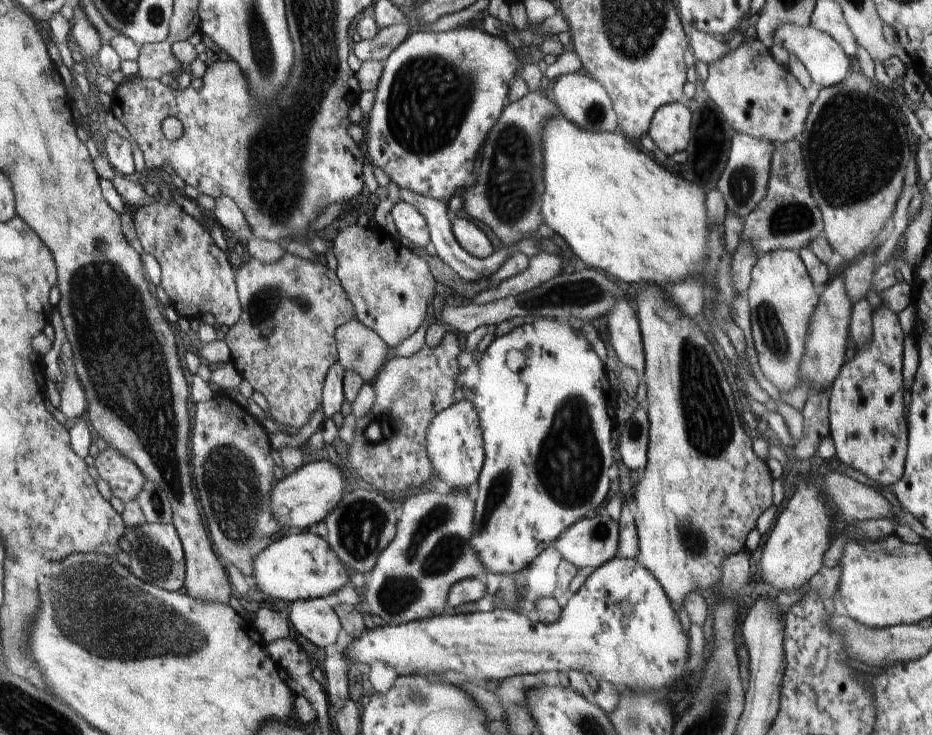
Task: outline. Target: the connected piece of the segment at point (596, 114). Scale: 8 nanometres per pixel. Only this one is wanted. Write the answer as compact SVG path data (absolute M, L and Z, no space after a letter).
M586 72L568 73L559 76L551 84L548 94L555 101L559 112L578 128L589 133L618 133L617 116L606 89Z

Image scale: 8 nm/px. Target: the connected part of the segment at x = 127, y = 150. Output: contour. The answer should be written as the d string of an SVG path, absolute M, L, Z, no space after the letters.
M108 131L104 136L103 143L104 150L106 150L105 157L116 173L128 176L137 171L133 159L133 146L127 138L122 137L119 133Z

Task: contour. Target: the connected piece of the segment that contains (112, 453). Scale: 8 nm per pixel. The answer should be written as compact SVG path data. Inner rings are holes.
M110 447L99 452L95 467L100 479L108 483L112 494L125 504L135 500L147 481L131 460Z

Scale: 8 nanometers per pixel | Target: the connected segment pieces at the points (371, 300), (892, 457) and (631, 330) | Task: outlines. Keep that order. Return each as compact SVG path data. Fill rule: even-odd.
M354 223L336 233L331 243L333 244L332 254L337 258L335 273L351 300L355 318L373 330L390 348L397 347L410 338L424 322L428 304L432 298L435 298L433 294L436 292L436 280L430 272L428 260L419 257L398 239L387 236L382 231L368 226L361 227Z
M880 306L872 313L872 342L856 350L853 359L844 365L829 388L829 436L835 444L835 455L846 467L859 470L881 486L891 488L902 478L907 455L907 421L904 416L903 350L904 331L898 315Z
M619 299L606 316L611 343L618 360L624 367L632 367L640 378L644 378L645 352L636 312L628 301Z

